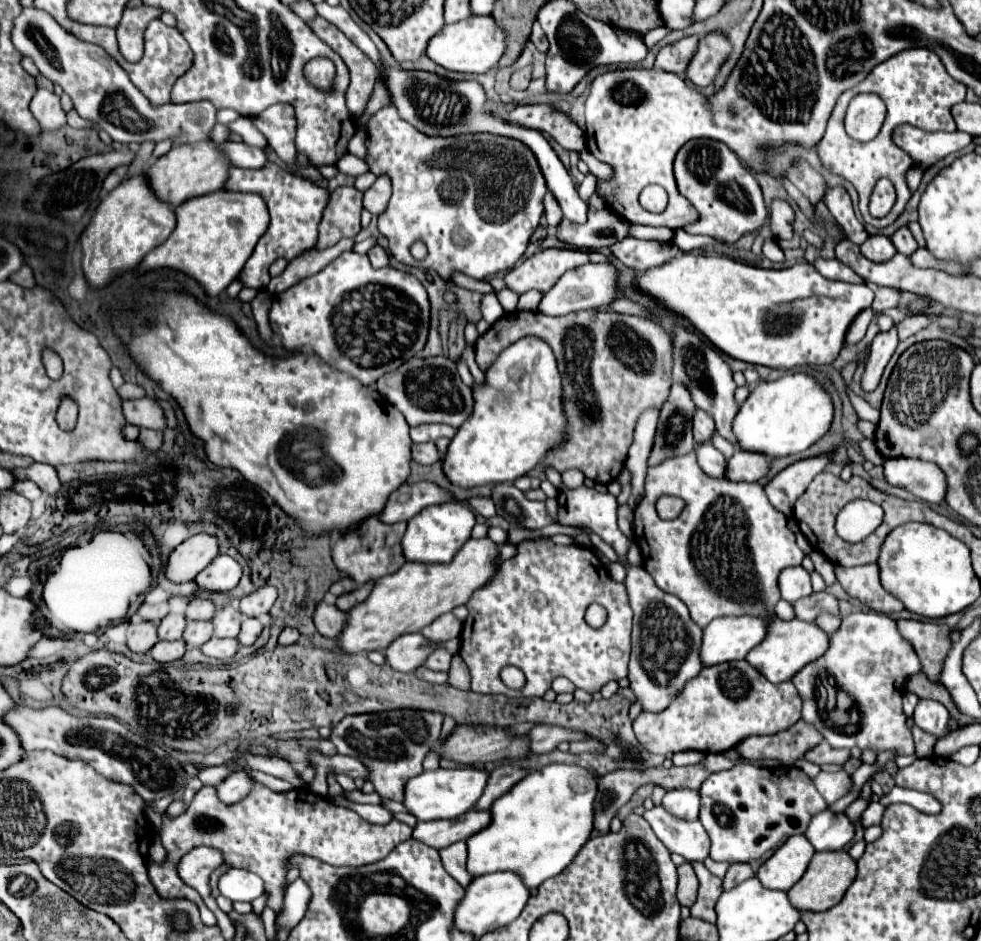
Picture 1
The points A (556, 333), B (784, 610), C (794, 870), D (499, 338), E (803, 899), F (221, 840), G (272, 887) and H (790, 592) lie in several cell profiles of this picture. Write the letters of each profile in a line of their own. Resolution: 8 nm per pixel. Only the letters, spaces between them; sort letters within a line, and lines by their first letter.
A D
B
C
E
F G
H

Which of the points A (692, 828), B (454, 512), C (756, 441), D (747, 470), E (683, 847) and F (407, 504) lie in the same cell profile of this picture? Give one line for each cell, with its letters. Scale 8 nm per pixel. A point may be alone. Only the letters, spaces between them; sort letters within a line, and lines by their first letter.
A E
B
C
D
F

